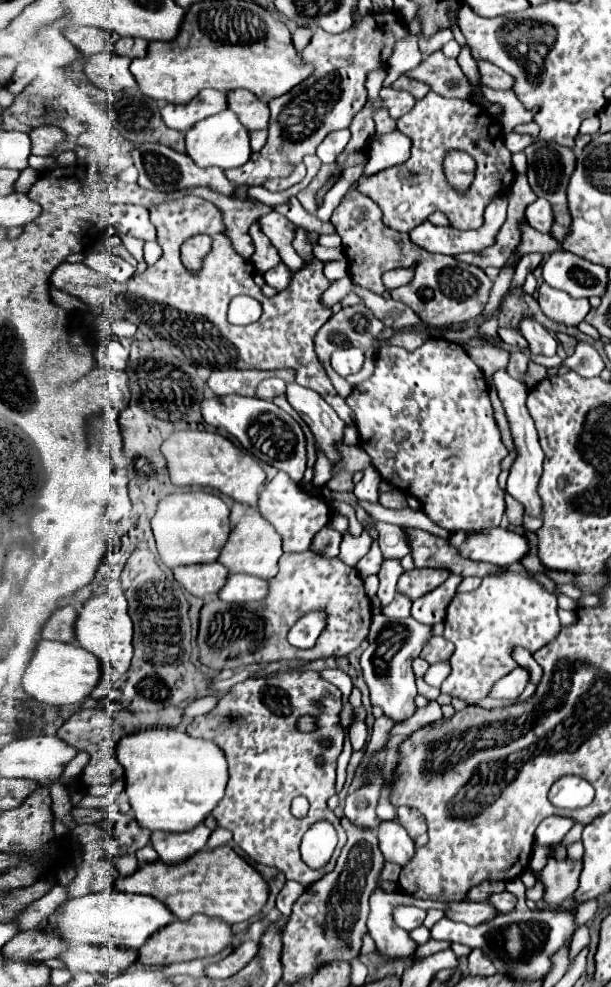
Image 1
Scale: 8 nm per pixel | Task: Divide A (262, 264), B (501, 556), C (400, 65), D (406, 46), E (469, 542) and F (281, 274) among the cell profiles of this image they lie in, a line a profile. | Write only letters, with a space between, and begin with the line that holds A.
A
B E
C D
F

